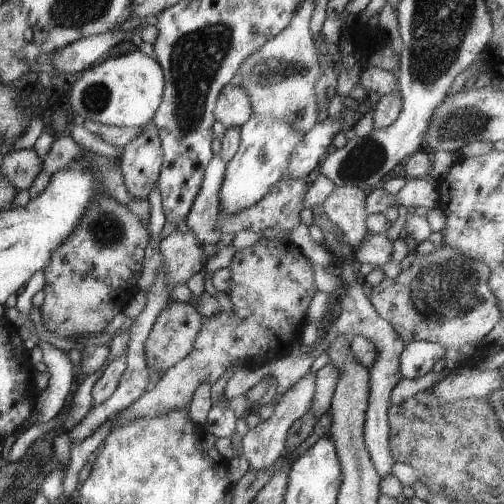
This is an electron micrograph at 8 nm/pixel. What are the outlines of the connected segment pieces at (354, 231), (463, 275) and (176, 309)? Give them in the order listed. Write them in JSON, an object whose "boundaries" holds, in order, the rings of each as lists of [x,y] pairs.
{"boundaries":[[[[356,186],[335,187],[321,203],[328,218],[341,230],[353,250],[370,234],[366,226],[366,194],[367,192]]],[[[438,244],[435,248],[430,256],[415,256],[416,264],[395,278],[386,276],[382,282],[369,287],[370,302],[394,327],[404,346],[414,341],[438,343],[450,350],[466,344],[479,346],[502,316],[497,298],[487,285],[490,267],[449,246]]],[[[170,301],[159,313],[145,342],[146,362],[149,368],[167,371],[190,354],[204,317],[188,302]]]]}

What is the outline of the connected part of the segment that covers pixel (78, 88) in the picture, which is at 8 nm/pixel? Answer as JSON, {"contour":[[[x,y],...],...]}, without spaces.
{"contour":[[[137,50],[83,70],[82,76],[70,87],[69,101],[73,114],[82,116],[86,121],[140,129],[154,118],[164,87],[165,78],[158,61]]]}

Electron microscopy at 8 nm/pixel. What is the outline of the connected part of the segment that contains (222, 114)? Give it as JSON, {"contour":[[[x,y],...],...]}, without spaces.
{"contour":[[[228,83],[218,95],[214,116],[224,126],[243,126],[253,116],[248,93],[242,87]]]}

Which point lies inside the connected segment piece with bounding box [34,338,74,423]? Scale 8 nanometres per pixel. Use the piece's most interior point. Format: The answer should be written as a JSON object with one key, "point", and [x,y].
{"point":[50,403]}

